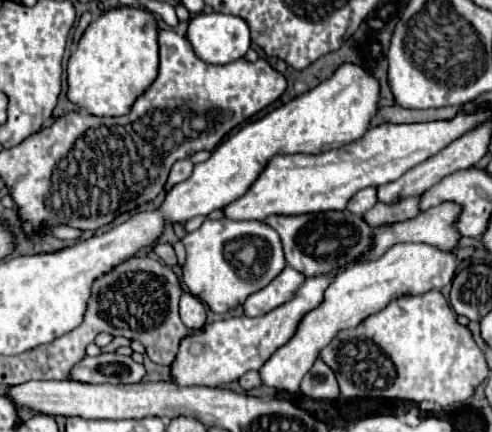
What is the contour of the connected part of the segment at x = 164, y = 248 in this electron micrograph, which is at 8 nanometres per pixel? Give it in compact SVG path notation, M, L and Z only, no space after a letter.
M156 245L156 247L154 247L154 251L156 251L156 255L158 255L160 259L164 259L164 261L166 261L166 265L170 265L170 267L176 267L176 265L178 265L172 245Z

